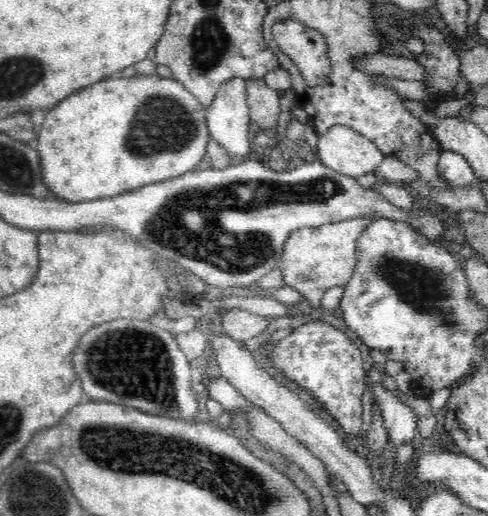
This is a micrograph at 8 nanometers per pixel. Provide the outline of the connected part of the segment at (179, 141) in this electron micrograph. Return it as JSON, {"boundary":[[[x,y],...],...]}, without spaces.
{"boundary":[[[156,73],[148,76],[136,74],[131,78],[123,78],[121,75],[108,77],[98,83],[85,86],[80,91],[70,95],[70,99],[62,99],[55,109],[46,112],[45,121],[36,141],[38,142],[37,151],[39,153],[42,176],[44,176],[46,188],[53,193],[53,197],[60,200],[67,201],[68,203],[84,203],[94,199],[112,198],[122,193],[138,190],[144,186],[182,177],[182,175],[188,172],[194,172],[196,167],[199,167],[199,163],[207,152],[210,139],[210,131],[207,127],[206,108],[202,106],[194,94],[190,93],[174,77],[168,79]]]}

